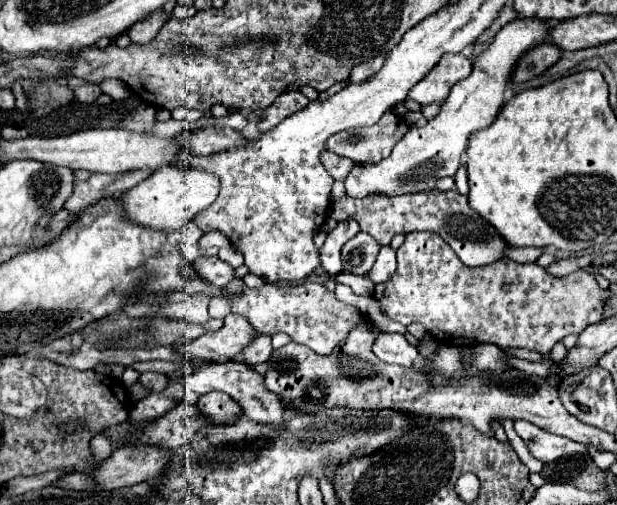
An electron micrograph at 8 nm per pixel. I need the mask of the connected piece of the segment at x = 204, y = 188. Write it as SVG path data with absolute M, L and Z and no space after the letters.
M163 166L155 170L147 180L127 190L121 200L127 210L127 218L141 226L149 226L155 230L177 232L181 230L193 216L205 210L219 192L219 178L211 172L203 172L197 168L179 168L179 166Z

